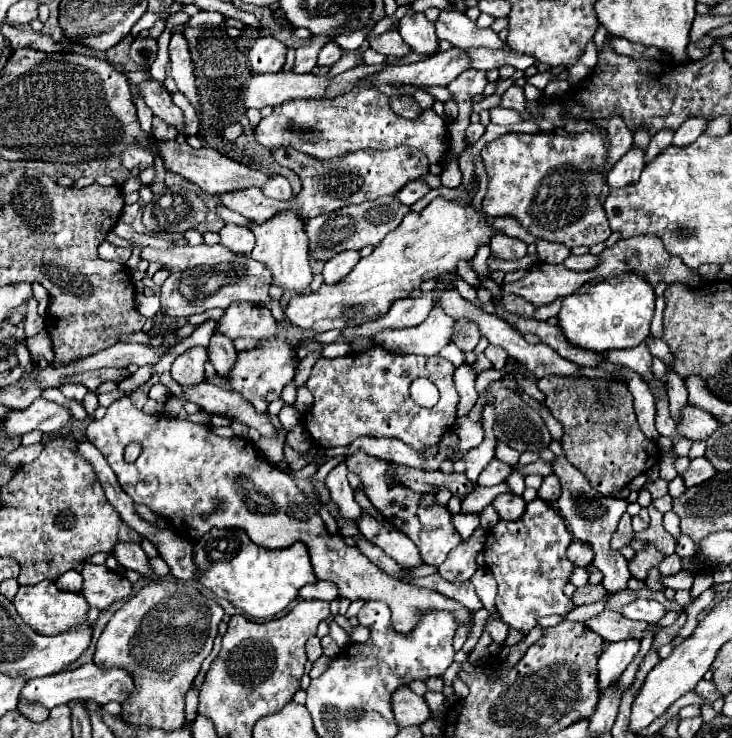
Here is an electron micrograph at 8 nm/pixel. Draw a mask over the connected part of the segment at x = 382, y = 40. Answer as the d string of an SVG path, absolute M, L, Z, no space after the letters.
M390 30L390 32L384 32L382 36L374 36L374 38L368 38L370 42L370 48L380 52L380 54L386 54L386 56L396 56L396 58L404 58L410 48L408 44L404 44L402 36L398 34L398 30Z

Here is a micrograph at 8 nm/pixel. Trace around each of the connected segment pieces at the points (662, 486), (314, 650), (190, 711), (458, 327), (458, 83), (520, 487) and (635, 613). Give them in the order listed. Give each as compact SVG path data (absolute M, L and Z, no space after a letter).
M658 478L658 480L648 480L648 482L642 486L642 490L648 490L648 492L652 494L652 500L656 500L656 498L668 494L668 482L662 480L662 478Z
M312 636L308 642L306 642L306 654L308 654L308 660L314 662L316 658L322 656L322 646L320 646L320 638L318 636Z
M190 688L186 694L186 722L192 722L198 714L198 690Z
M461 318L455 321L454 334L452 334L452 342L462 348L464 352L474 350L476 344L480 340L480 330L476 328L476 324L472 324L470 320Z
M470 68L470 70L462 72L456 80L452 80L446 88L450 90L452 100L454 100L456 104L464 106L464 104L470 104L476 94L482 94L482 90L484 90L486 84L488 84L486 72Z
M512 470L512 474L508 476L506 484L512 488L512 492L514 492L514 494L522 496L522 492L524 492L524 488L526 488L526 486L524 486L524 478L526 478L524 474L520 474L518 470Z
M638 598L638 600L630 602L628 606L620 608L620 614L626 616L628 620L642 620L646 624L656 624L664 616L664 606L660 602L656 602L656 600Z

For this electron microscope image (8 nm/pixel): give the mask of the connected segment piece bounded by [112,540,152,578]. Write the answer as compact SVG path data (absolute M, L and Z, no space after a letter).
M116 542L116 548L112 552L116 556L116 560L126 566L128 570L136 570L138 574L150 578L152 576L152 568L148 564L148 556L144 554L144 550L140 548L140 544L136 542Z

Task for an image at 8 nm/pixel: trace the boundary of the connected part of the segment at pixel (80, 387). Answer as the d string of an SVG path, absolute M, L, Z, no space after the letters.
M68 382L68 384L64 384L64 386L60 388L60 392L62 392L66 398L70 398L70 400L78 400L78 402L82 402L84 396L86 396L86 392L88 392L88 388L86 388L84 384Z

